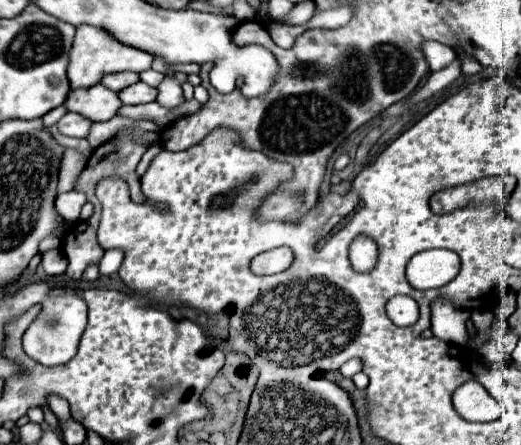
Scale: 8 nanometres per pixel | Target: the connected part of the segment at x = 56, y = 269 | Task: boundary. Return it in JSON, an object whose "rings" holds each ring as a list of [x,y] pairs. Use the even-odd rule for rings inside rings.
{"rings":[[[62,251],[42,253],[42,269],[46,271],[46,275],[60,275],[66,271],[66,267],[68,267],[68,261],[62,255]]]}

